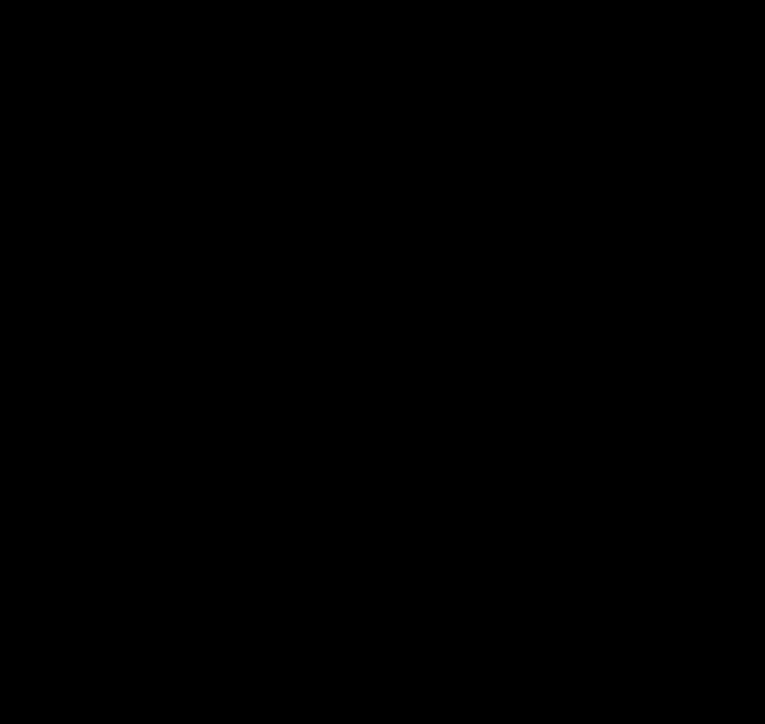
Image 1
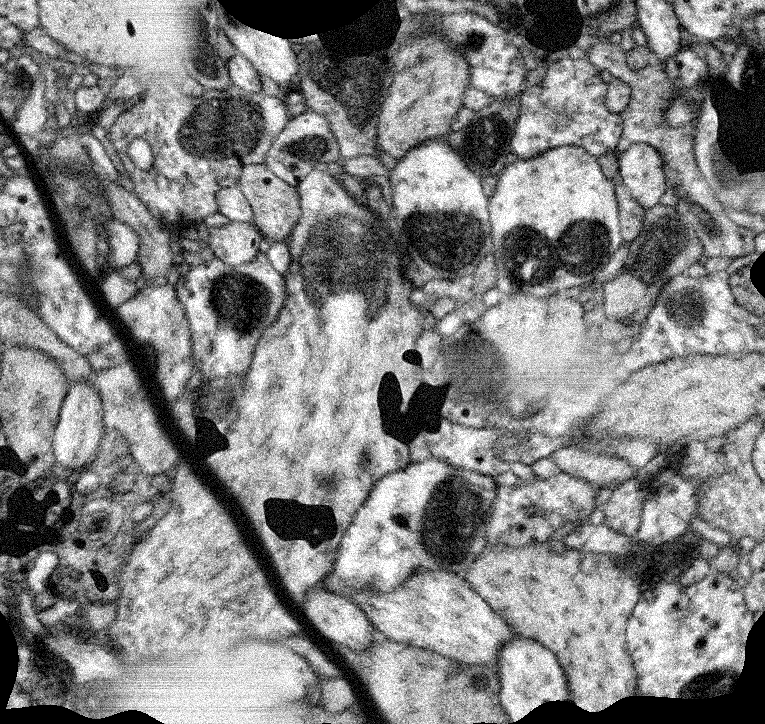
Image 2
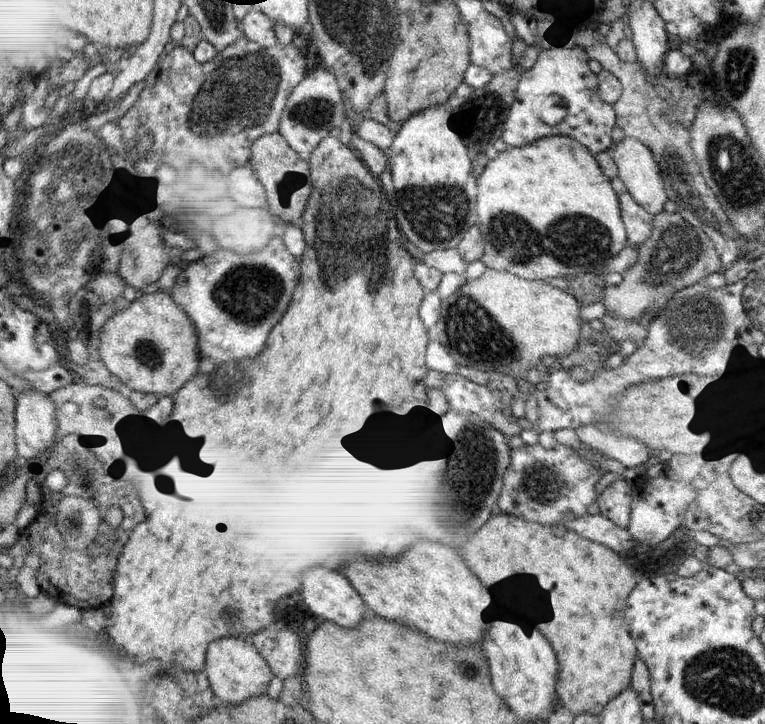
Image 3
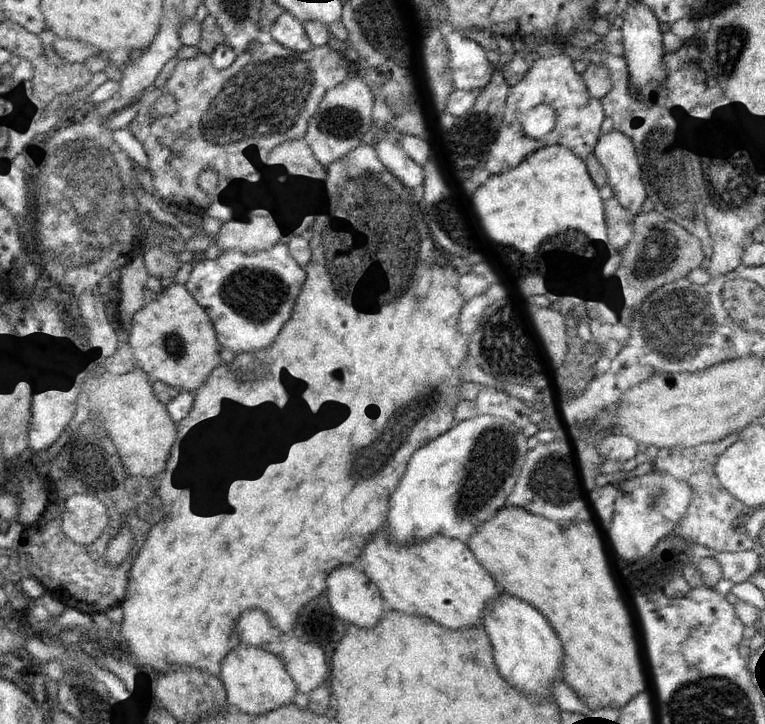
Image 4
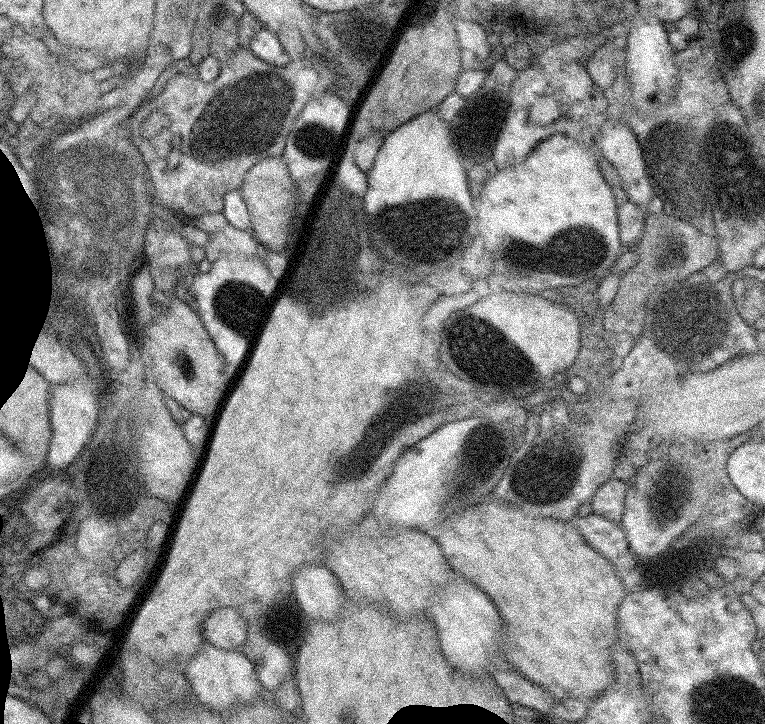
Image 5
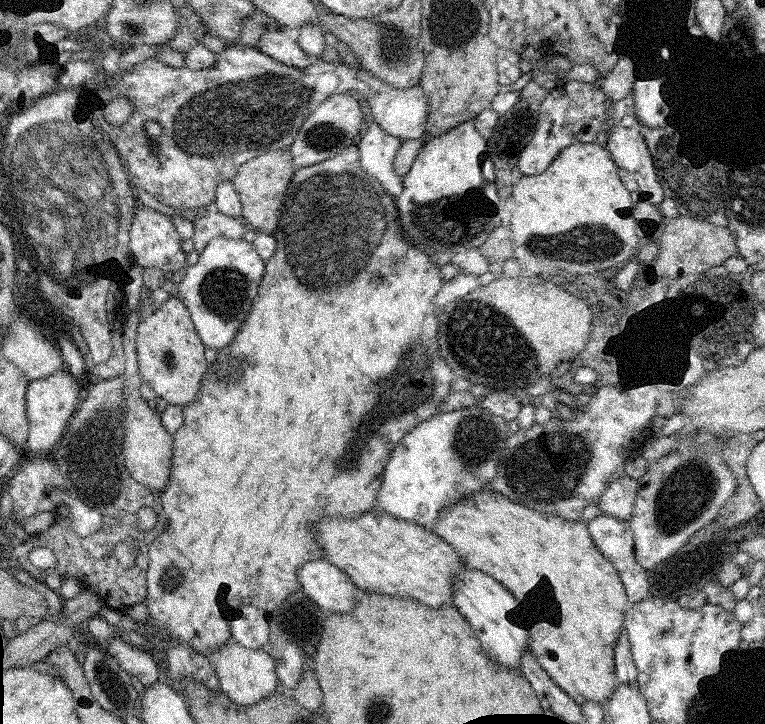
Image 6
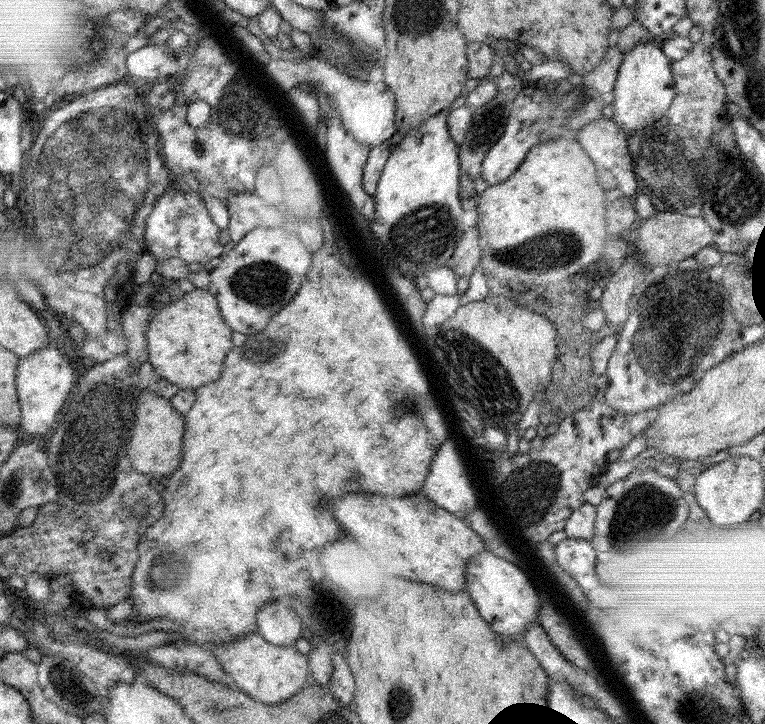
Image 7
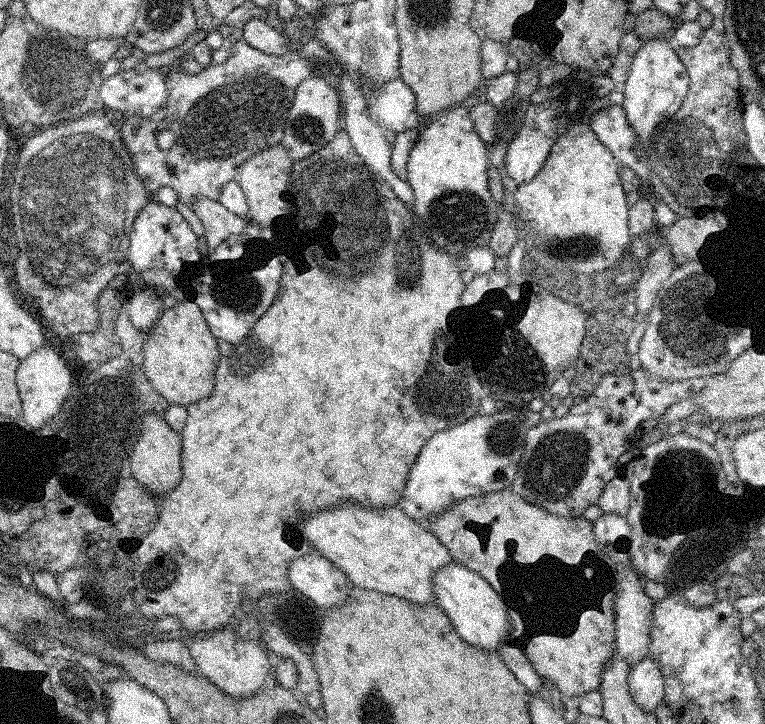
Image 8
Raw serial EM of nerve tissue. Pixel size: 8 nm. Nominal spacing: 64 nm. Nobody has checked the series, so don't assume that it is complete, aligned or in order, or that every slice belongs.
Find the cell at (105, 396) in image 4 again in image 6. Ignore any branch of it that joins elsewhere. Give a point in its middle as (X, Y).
(148, 450)

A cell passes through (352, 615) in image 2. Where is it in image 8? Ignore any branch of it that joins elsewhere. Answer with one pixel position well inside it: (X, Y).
(314, 576)

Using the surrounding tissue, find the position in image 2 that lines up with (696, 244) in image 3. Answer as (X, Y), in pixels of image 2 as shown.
(683, 234)

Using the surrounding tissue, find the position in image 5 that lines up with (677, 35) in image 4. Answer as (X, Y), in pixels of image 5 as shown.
(681, 34)

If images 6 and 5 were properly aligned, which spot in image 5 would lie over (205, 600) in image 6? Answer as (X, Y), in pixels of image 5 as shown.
(176, 601)

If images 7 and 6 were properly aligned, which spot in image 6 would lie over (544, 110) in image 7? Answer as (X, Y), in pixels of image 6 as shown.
(570, 114)

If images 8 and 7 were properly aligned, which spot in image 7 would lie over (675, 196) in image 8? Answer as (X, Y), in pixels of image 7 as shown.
(659, 195)

